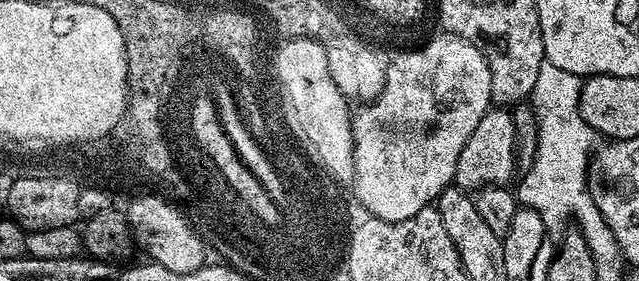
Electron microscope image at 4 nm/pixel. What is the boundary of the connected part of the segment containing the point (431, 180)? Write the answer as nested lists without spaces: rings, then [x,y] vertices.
[[[443,36],[426,42],[421,49],[398,54],[392,62],[389,60],[380,94],[351,114],[352,185],[365,214],[383,221],[401,221],[418,215],[455,182],[458,155],[462,155],[466,139],[470,139],[474,127],[478,127],[482,115],[493,104],[490,67],[482,51],[461,37]]]

